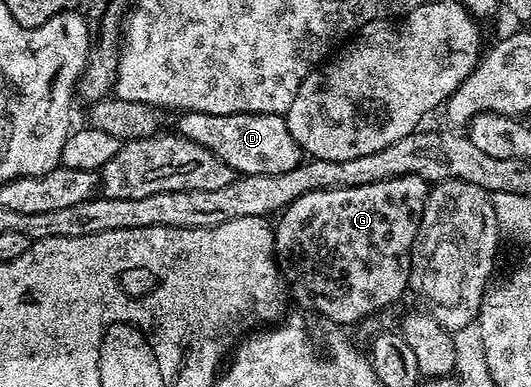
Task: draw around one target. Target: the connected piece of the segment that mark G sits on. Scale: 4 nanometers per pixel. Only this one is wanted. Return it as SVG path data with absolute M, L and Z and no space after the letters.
M394 177L388 181L378 181L369 183L361 187L345 187L344 189L330 189L329 191L313 191L301 195L301 199L294 201L289 208L284 209L278 218L279 226L274 226L275 234L275 260L279 266L279 275L283 278L284 286L289 290L289 297L295 301L300 310L308 311L312 309L315 313L320 313L323 317L328 317L331 321L336 321L339 325L351 325L354 321L363 321L370 313L375 313L378 309L383 309L386 305L391 305L403 292L407 293L410 279L411 248L414 237L417 235L418 225L421 223L422 213L425 211L426 199L428 195L428 182L422 181L420 177Z

